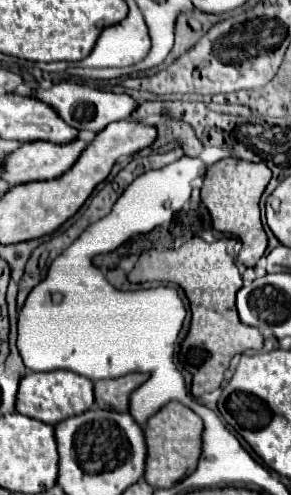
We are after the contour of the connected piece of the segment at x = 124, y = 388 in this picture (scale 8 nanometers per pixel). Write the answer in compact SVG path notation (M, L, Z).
M129 373L117 379L101 379L95 383L95 403L101 409L127 411L131 391L135 391L145 379L147 375L143 373Z

